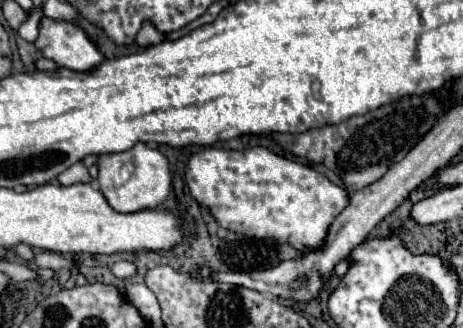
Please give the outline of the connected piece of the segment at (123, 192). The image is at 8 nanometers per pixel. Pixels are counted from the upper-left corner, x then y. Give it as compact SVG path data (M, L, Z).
M137 142L131 150L119 154L101 154L99 166L99 190L107 198L109 206L117 212L137 212L143 208L157 208L171 190L171 172L167 158L143 142Z

